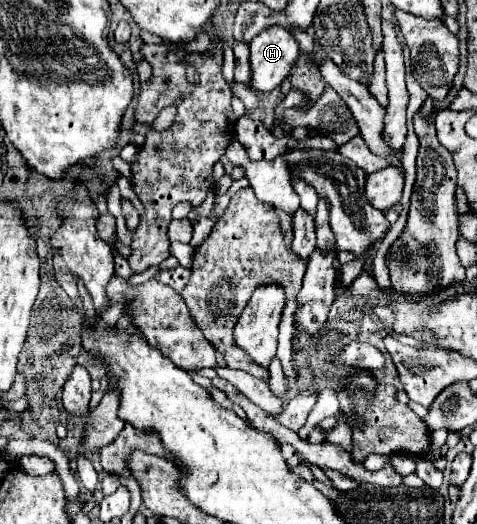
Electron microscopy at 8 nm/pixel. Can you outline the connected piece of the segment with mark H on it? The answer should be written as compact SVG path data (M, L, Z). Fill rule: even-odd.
M278 24L268 26L248 46L252 66L250 86L260 92L270 92L280 86L300 56L294 36Z

